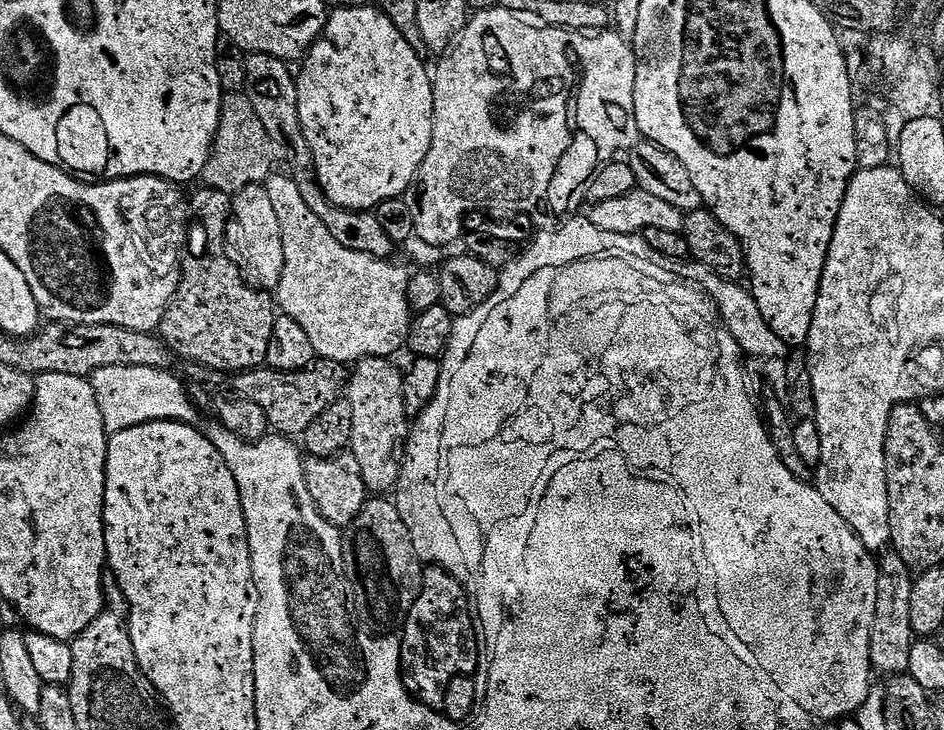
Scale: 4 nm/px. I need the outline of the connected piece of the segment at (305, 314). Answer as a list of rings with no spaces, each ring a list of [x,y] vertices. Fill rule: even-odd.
[[[273,174],[264,184],[266,194],[270,194],[270,203],[278,214],[278,226],[282,226],[282,254],[286,254],[282,278],[274,290],[274,300],[279,311],[294,318],[294,322],[306,330],[310,346],[314,346],[321,360],[352,366],[358,360],[374,356],[395,357],[395,352],[407,345],[414,323],[414,309],[408,302],[410,272],[402,265],[395,264],[395,259],[383,260],[370,254],[346,250],[346,246],[342,246],[342,242],[338,242],[334,234],[322,226],[322,218],[318,218],[318,214],[306,206],[291,175],[283,175]]]

